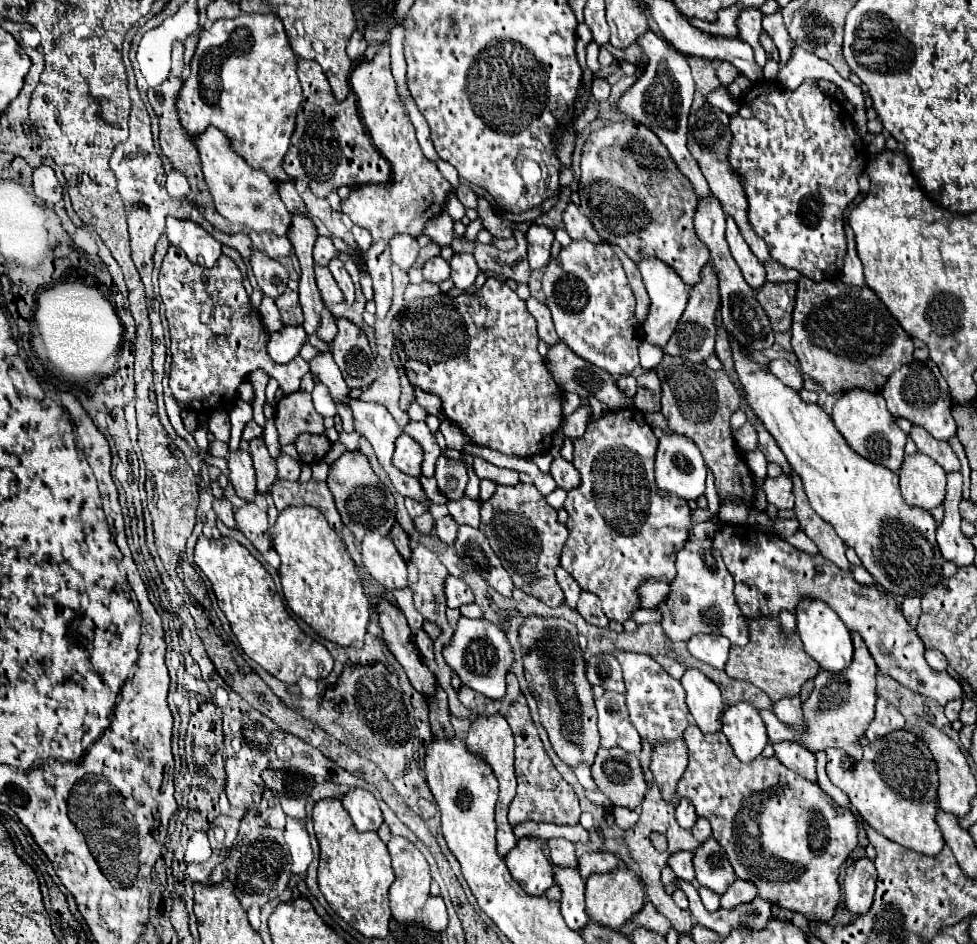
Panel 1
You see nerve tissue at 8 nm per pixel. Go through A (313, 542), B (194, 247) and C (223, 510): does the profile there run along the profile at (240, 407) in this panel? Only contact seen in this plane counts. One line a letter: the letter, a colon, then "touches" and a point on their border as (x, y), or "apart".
A: apart
B: apart
C: apart

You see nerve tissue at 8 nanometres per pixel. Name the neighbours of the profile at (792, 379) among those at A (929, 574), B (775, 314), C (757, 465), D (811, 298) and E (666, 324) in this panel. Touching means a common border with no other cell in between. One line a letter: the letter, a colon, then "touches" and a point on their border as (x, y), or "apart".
A: touches (780, 379)
B: apart
C: apart
D: touches (800, 370)
E: apart

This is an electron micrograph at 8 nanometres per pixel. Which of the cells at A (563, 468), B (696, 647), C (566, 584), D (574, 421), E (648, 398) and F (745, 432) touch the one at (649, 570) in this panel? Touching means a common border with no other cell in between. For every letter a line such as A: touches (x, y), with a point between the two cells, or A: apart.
A: touches (578, 474)
B: apart
C: touches (572, 576)
D: touches (584, 432)
E: touches (638, 408)
F: apart

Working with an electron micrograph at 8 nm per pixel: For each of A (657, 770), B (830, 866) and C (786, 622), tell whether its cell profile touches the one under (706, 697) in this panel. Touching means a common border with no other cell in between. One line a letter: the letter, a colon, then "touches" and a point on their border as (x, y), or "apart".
A: apart
B: touches (704, 731)
C: apart

